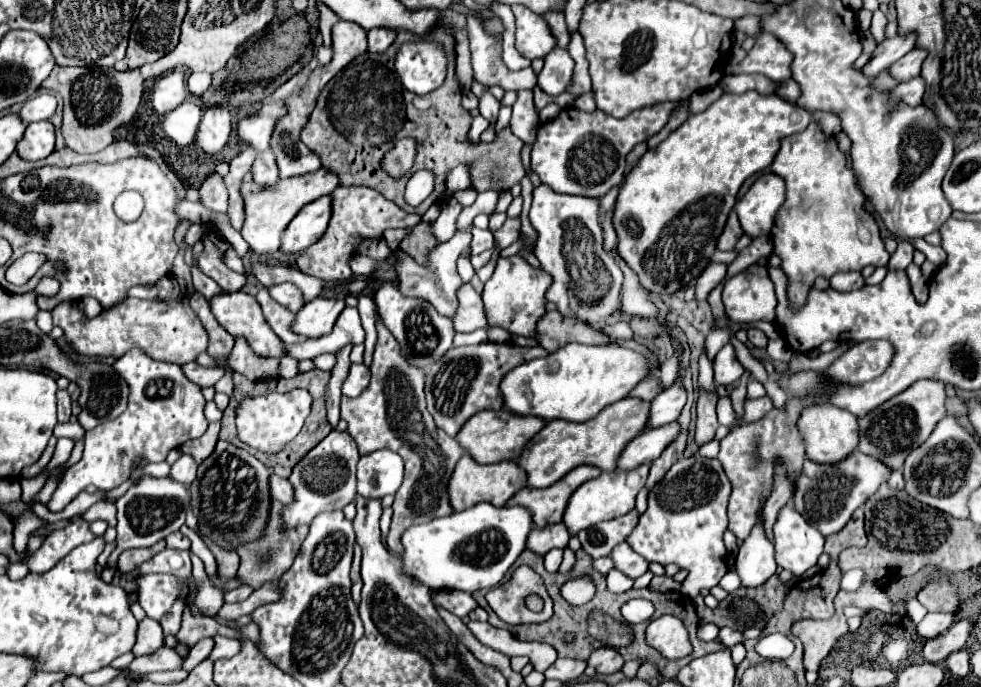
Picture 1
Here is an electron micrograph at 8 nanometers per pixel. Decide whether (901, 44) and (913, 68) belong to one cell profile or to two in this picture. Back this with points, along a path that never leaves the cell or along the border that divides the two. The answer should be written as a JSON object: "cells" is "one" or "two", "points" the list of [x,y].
{"cells":"two","points":[[889,69],[895,62],[898,62],[898,59],[901,59],[902,57],[904,57],[904,55],[906,55],[906,53],[913,51],[917,47]]}

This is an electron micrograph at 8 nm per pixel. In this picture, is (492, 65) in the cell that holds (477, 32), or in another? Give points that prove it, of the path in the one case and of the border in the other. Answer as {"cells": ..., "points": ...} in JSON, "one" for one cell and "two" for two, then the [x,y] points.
{"cells":"one","points":[[488,60]]}

